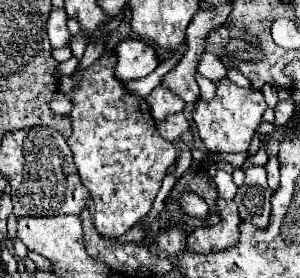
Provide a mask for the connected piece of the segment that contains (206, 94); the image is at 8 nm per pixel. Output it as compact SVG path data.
M196 75L196 81L202 89L202 99L214 99L216 95L216 85L210 81L210 79L204 79L202 75Z

